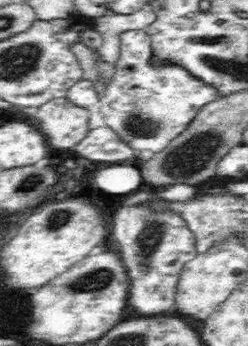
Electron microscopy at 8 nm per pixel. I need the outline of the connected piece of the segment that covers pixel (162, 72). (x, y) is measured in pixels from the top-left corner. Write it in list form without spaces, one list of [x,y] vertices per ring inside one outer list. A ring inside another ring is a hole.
[[[143,29],[122,31],[120,56],[114,63],[113,82],[102,96],[102,113],[107,126],[112,128],[132,149],[165,150],[196,117],[198,110],[217,100],[210,86],[202,85],[174,66],[150,66],[150,36]]]

